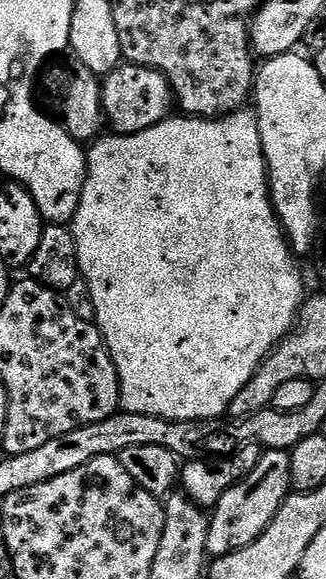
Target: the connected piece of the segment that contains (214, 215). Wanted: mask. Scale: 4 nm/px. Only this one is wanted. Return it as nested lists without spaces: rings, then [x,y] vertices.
[[[244,107],[228,117],[172,115],[145,131],[107,136],[100,136],[86,150],[87,178],[81,191],[81,203],[69,228],[77,243],[82,284],[87,284],[91,292],[91,305],[95,308],[93,320],[119,372],[122,412],[153,415],[170,421],[214,421],[222,418],[241,387],[253,379],[259,364],[294,329],[305,300],[303,273],[295,262],[296,254],[271,202],[271,184],[267,181],[267,160],[263,154],[259,121],[250,108]]]

